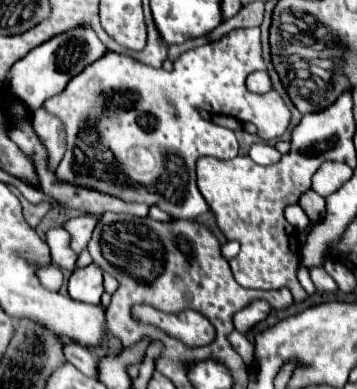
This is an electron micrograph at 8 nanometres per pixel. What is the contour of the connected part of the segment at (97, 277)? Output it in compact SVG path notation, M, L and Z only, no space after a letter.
M97 265L75 269L69 279L69 295L75 301L97 305L103 295L103 271Z

